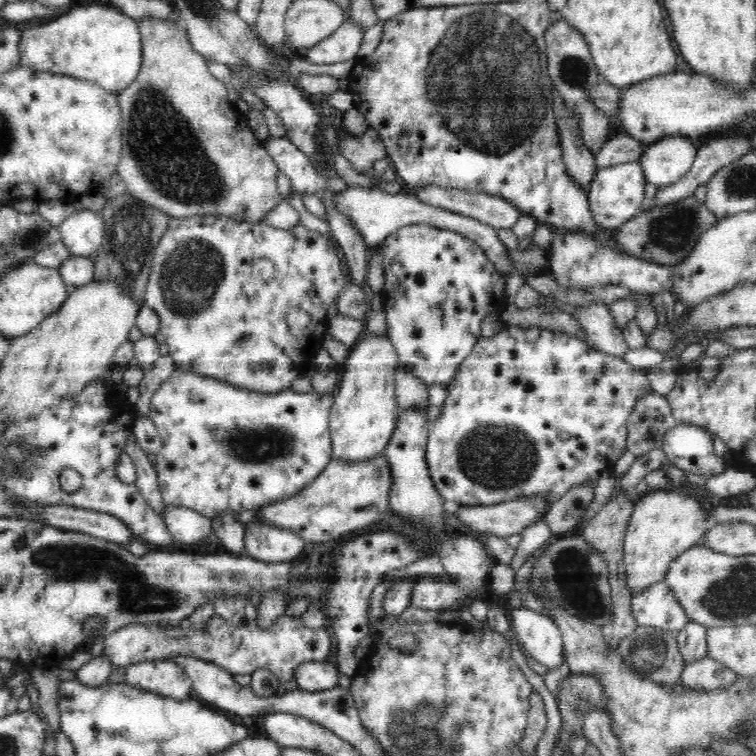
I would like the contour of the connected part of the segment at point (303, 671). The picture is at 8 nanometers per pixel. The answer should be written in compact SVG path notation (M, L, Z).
M308 662L302 664L294 674L297 687L306 691L328 690L338 685L342 673L339 666L331 662Z

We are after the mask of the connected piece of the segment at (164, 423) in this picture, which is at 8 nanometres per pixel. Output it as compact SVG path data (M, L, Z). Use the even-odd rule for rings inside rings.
M174 371L153 392L150 403L150 420L156 425L158 434L162 437L163 445L155 454L156 459L152 462L154 470L157 471L157 479L160 483L163 501L170 507L188 507L210 519L216 517L222 510L229 509L231 512L242 512L252 508L259 509L273 501L287 499L304 490L316 478L324 467L332 459L332 441L330 438L329 416L334 397L311 392L295 392L290 388L276 394L260 394L250 392L250 388L235 387L218 379L206 377L196 372Z

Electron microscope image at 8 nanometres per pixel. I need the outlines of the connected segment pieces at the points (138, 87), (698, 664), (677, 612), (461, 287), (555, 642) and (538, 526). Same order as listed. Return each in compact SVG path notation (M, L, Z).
M146 16L138 20L138 28L140 29L140 41L142 41L142 65L139 70L139 76L131 86L118 93L122 136L121 157L116 173L120 175L120 178L126 184L128 193L136 200L154 206L154 208L164 211L172 218L186 218L198 215L213 215L214 217L218 215L225 217L240 216L240 218L246 218L246 220L250 220L253 223L266 218L266 214L283 201L280 190L278 190L276 178L279 168L273 158L266 152L264 143L262 144L258 141L251 127L246 123L245 118L234 110L233 105L229 103L228 88L209 72L207 59L194 50L189 41L187 30L181 22L156 20L153 16Z
M708 655L684 665L682 686L698 691L713 691L729 687L736 678L735 673Z
M664 581L634 593L631 606L640 626L654 626L677 633L688 624L687 611Z
M412 223L391 232L380 244L384 256L386 284L382 292L387 336L393 343L400 363L426 385L446 386L458 367L482 338L480 322L487 314L498 316L505 306L504 275L496 270L487 254L474 241L448 229Z
M516 608L511 613L510 628L521 650L551 672L564 666L562 633L554 619L528 608Z
M538 519L532 523L532 526L528 526L526 530L520 532L522 536L522 541L516 548L516 554L512 559L512 570L516 574L521 566L526 562L526 559L533 554L540 554L540 552L535 552L535 550L542 550L546 548L553 539L555 539L551 529L546 523L546 519Z

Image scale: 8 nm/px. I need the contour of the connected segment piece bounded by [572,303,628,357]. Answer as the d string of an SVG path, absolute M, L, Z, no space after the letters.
M592 303L578 309L572 315L578 319L580 328L585 334L584 342L588 343L588 347L616 357L626 354L628 344L623 338L621 328L616 327L618 323L612 317L608 305Z

